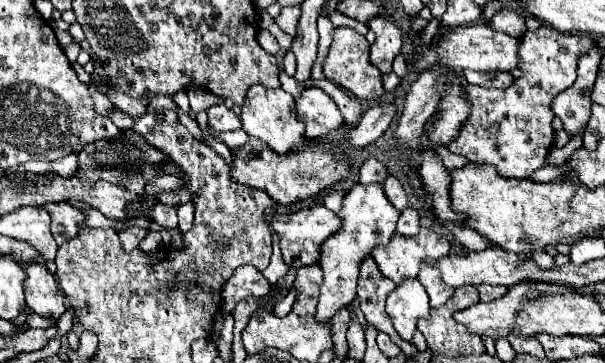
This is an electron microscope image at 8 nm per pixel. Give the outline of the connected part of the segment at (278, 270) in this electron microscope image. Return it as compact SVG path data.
M269 222L269 228L271 229L272 232L273 251L270 259L270 264L262 273L271 284L277 283L280 278L284 277L289 271L289 266L287 266L283 261L281 249L279 246L279 238L272 229L271 222Z

